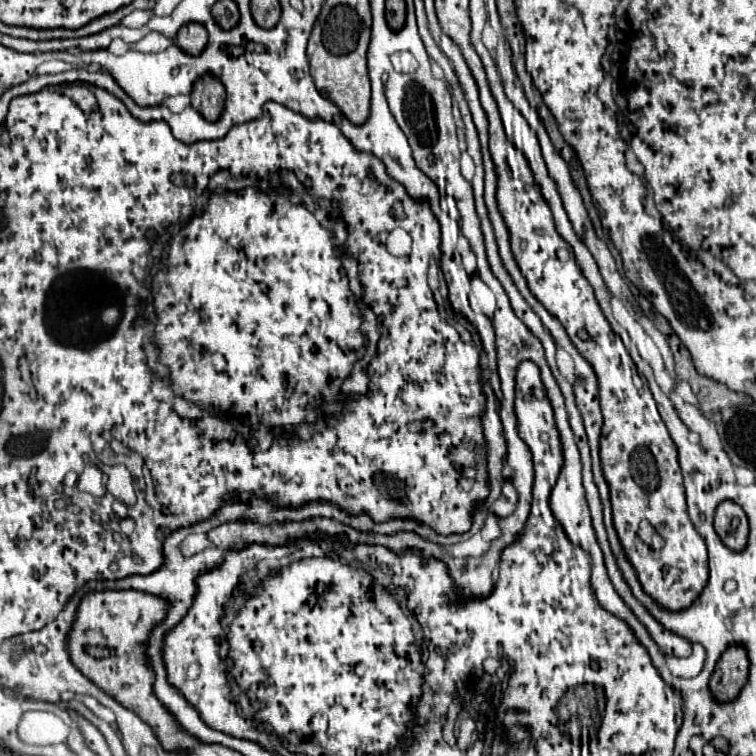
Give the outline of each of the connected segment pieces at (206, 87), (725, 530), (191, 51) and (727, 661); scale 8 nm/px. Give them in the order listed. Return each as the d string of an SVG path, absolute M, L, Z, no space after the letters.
M204 75L202 79L198 79L194 83L190 97L192 97L192 107L206 121L216 121L224 111L224 99L226 99L224 85L212 75Z
M724 501L716 509L714 517L714 529L720 537L720 541L732 549L732 551L742 551L748 541L748 519L746 513L740 505L732 501Z
M200 23L184 25L176 35L176 45L188 55L200 55L208 43L208 31Z
M732 645L716 663L716 669L710 677L710 693L720 703L732 701L738 697L746 681L748 681L746 649L740 645Z

